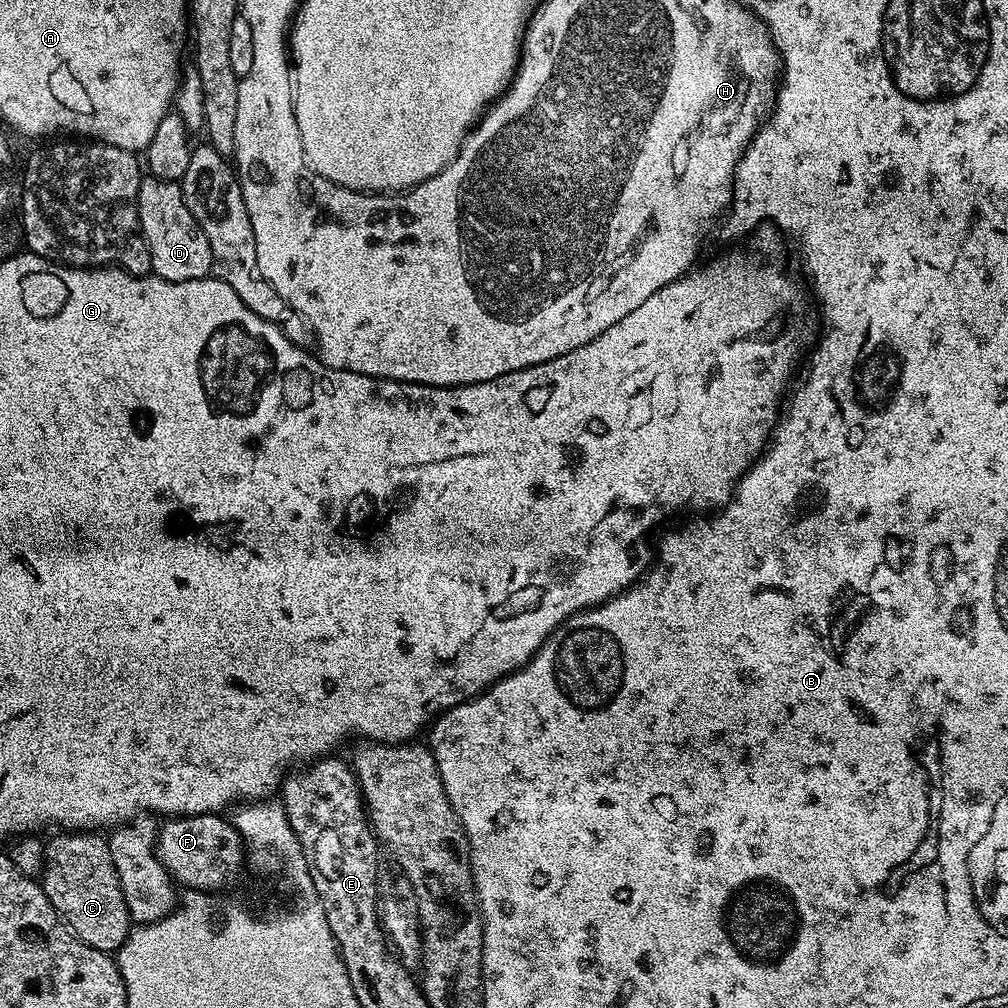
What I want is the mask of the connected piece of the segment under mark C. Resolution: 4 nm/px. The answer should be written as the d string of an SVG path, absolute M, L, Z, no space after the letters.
M92 830L57 833L52 841L44 844L42 887L46 898L50 898L60 919L79 940L103 952L115 953L126 942L134 921L128 913L126 898L122 898L118 870L114 870L107 839Z

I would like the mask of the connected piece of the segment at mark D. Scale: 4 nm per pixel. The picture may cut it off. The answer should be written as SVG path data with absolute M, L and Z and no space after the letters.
M141 179L136 205L140 232L150 250L150 262L155 275L170 282L190 282L205 279L211 273L210 242L206 242L206 234L200 232L194 214L190 214L177 181Z

